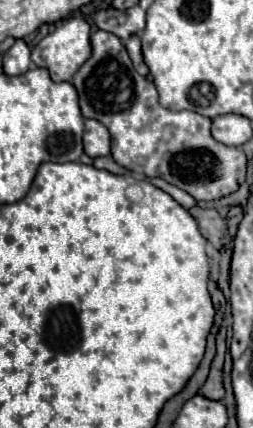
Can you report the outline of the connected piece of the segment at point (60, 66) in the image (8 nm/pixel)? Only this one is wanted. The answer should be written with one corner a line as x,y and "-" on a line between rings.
71,17
31,49
31,61
49,69
53,81
71,81
81,63
89,59
89,35
89,23
83,17

